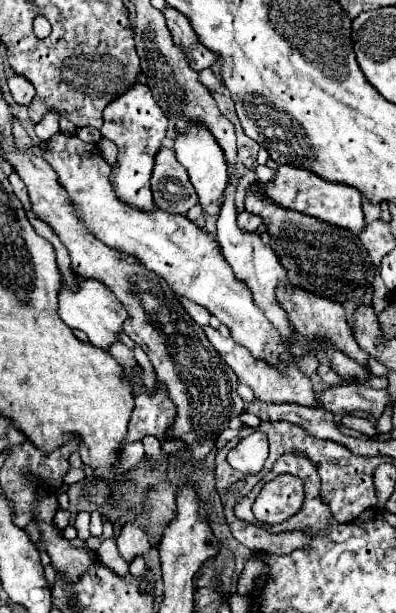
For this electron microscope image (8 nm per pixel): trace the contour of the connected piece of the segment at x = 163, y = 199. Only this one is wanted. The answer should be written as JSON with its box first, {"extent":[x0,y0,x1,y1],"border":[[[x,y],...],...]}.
{"extent":[151,148,197,214],"border":[[[161,148],[155,156],[151,190],[155,204],[171,214],[187,214],[187,210],[197,204],[197,194],[187,170],[177,162],[171,148]]]}

